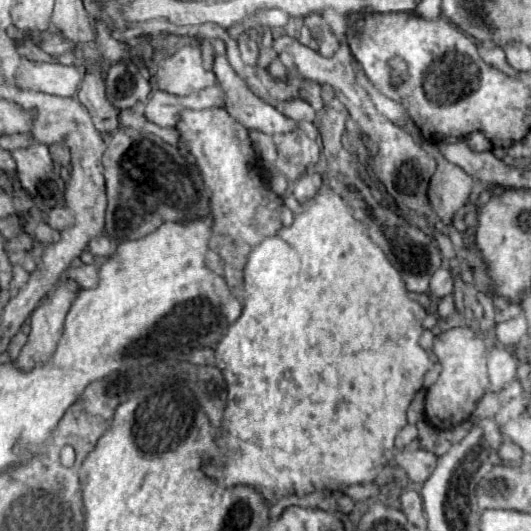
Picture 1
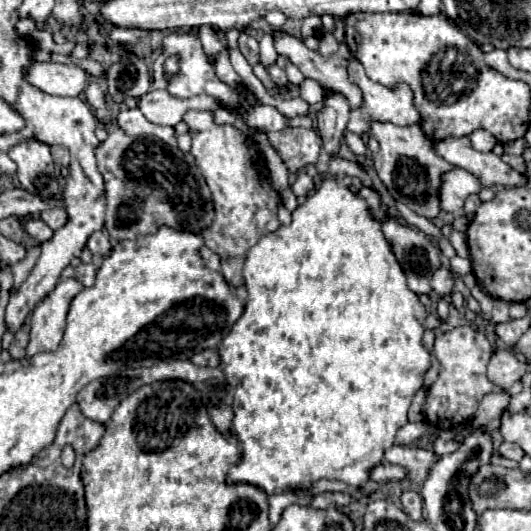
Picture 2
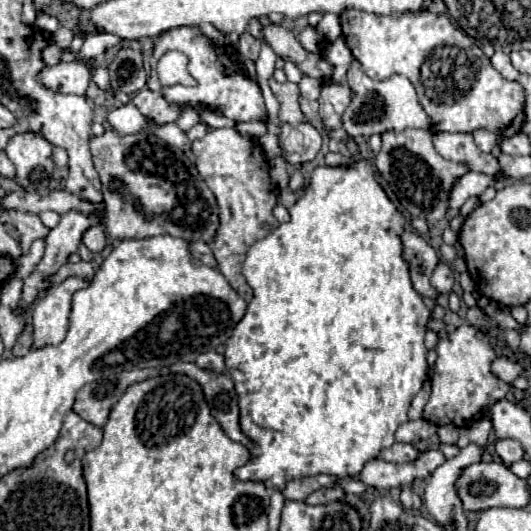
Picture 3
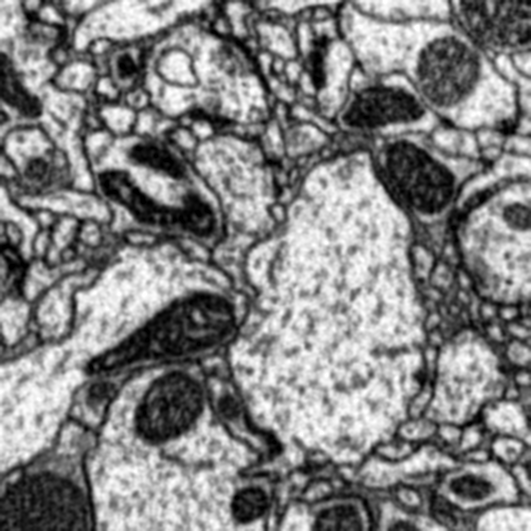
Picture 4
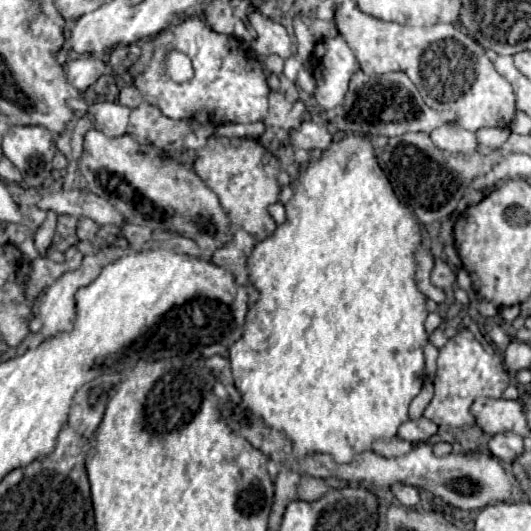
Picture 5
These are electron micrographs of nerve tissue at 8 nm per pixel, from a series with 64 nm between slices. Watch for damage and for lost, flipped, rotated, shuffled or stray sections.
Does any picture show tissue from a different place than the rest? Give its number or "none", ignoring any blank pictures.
none

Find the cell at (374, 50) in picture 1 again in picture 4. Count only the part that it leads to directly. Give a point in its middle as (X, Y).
(457, 81)

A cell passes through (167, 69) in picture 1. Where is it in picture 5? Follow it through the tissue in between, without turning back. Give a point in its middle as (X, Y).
(230, 85)

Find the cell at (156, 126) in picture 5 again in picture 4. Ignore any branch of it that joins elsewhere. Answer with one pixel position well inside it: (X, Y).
(150, 123)

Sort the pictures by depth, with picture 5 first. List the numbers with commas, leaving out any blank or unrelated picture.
5, 4, 3, 2, 1

